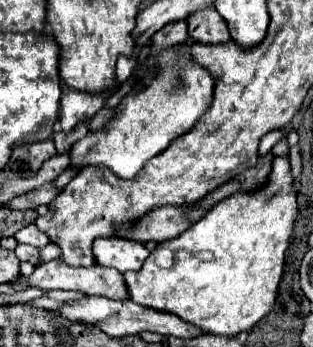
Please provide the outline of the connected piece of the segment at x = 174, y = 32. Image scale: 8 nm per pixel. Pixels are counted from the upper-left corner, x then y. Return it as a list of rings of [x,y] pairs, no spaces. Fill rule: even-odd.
[[[186,20],[168,22],[164,28],[160,28],[152,36],[152,48],[150,50],[156,50],[156,46],[172,46],[176,42],[186,42],[186,40],[188,40],[188,22]]]

